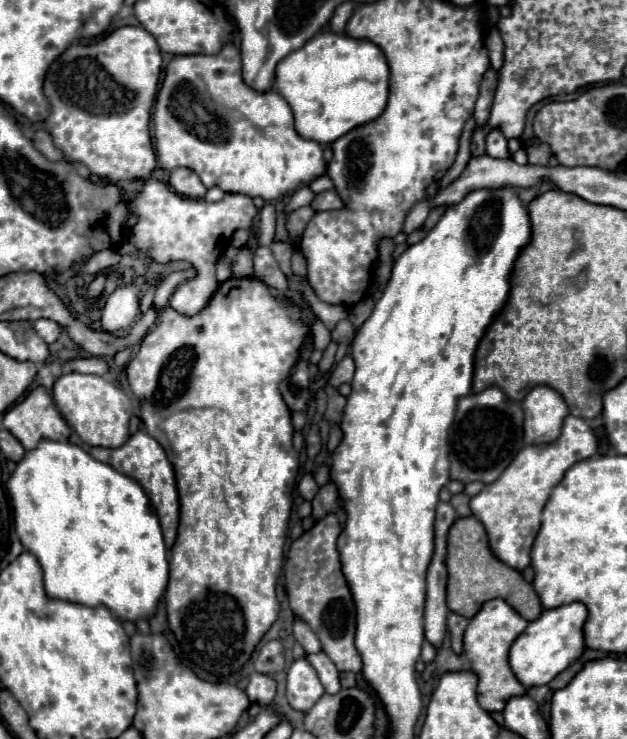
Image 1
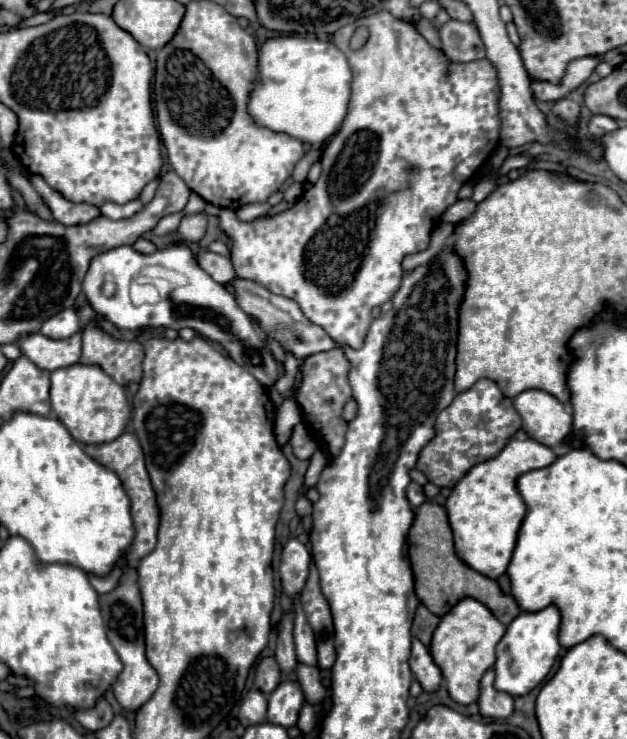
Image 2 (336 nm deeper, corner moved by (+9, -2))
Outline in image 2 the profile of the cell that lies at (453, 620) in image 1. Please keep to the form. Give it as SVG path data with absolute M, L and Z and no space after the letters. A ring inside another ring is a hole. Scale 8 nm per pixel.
M423 604L417 608L417 614L415 614L415 620L413 620L413 636L417 636L425 646L431 644L431 636L435 632L435 628L439 626L439 616L431 614Z

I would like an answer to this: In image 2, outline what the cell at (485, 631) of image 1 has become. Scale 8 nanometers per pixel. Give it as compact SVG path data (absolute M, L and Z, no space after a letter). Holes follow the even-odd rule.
M463 598L457 606L451 608L451 612L441 618L429 650L435 664L443 672L449 696L457 704L467 706L479 700L479 682L483 674L495 664L495 646L503 634L505 624L501 624L491 614L491 610L487 610L487 606L473 598Z

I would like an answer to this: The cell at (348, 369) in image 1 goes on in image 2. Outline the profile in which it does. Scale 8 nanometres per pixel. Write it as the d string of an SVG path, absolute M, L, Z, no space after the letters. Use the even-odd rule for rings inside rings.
M339 348L307 356L303 364L303 382L301 382L301 388L297 390L297 402L307 418L305 422L317 432L317 436L323 440L323 444L333 456L341 452L341 446L345 442L343 436L345 436L347 422L341 420L341 412L345 402L351 398L347 372L349 372L349 362L343 356L343 350Z

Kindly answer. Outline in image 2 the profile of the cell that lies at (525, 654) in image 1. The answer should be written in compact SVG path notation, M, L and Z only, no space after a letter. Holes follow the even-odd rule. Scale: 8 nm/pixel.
M547 606L535 614L521 612L509 626L501 642L497 644L497 662L495 670L495 688L511 696L523 696L539 686L549 674L553 662L561 650L559 644L559 608Z

